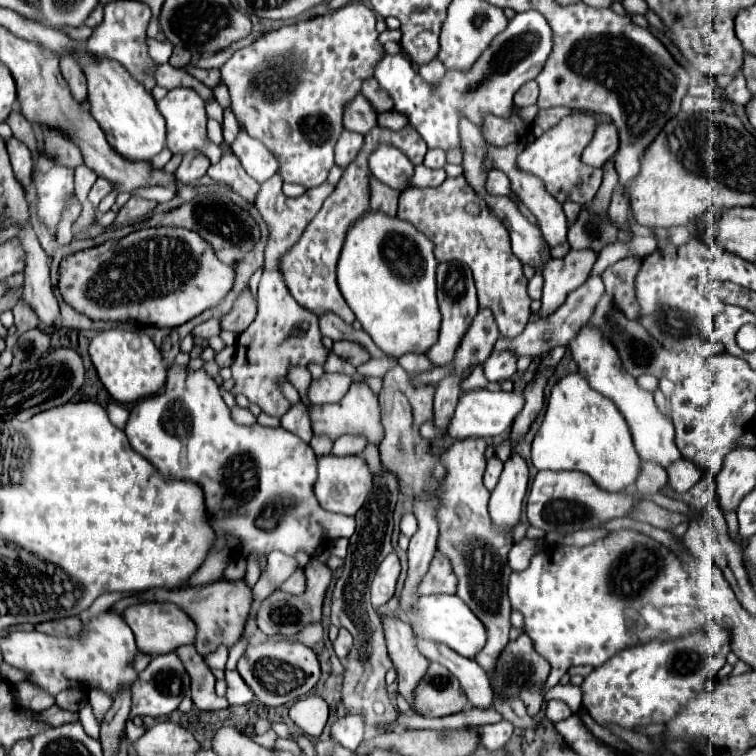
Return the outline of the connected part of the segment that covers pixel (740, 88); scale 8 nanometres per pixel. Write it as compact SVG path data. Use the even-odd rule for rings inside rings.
M739 71L739 73L735 73L735 75L737 75L737 79L725 89L725 91L727 91L727 97L729 97L731 101L735 101L737 105L747 105L747 101L751 99L751 91L749 91L747 85L745 85L743 73Z

